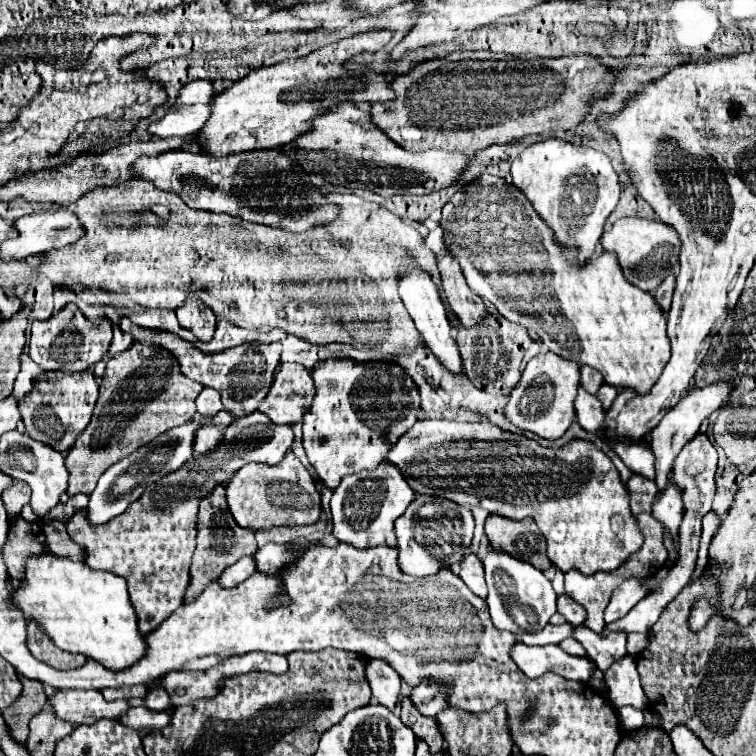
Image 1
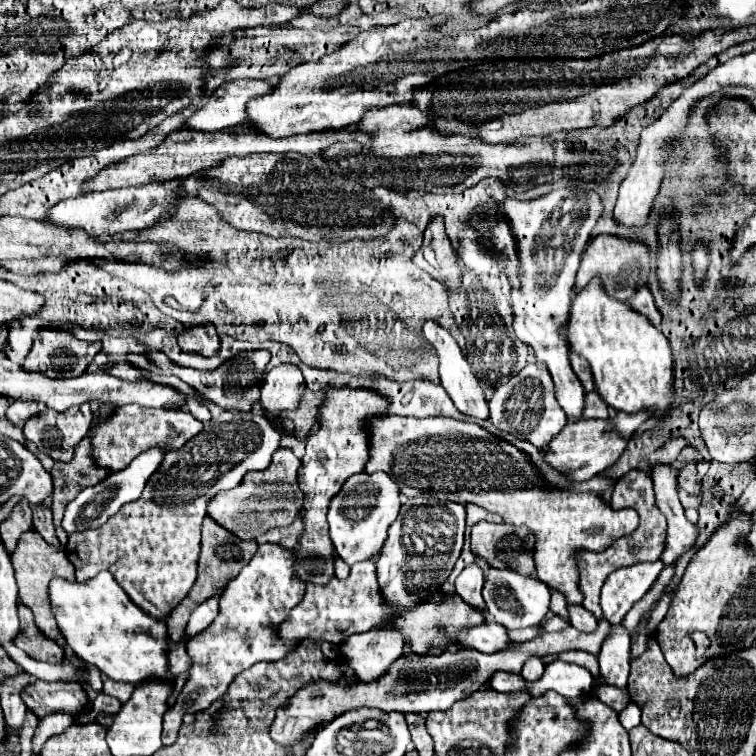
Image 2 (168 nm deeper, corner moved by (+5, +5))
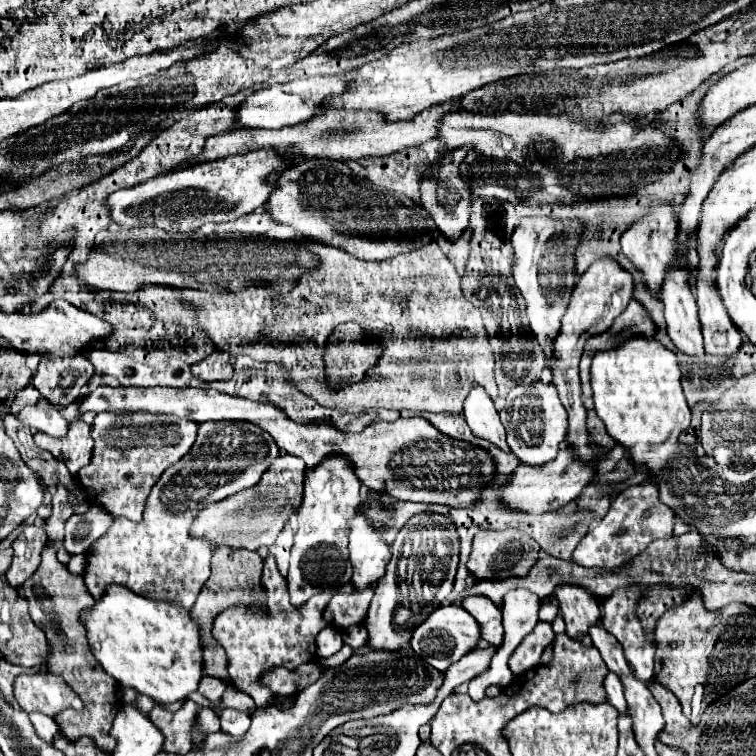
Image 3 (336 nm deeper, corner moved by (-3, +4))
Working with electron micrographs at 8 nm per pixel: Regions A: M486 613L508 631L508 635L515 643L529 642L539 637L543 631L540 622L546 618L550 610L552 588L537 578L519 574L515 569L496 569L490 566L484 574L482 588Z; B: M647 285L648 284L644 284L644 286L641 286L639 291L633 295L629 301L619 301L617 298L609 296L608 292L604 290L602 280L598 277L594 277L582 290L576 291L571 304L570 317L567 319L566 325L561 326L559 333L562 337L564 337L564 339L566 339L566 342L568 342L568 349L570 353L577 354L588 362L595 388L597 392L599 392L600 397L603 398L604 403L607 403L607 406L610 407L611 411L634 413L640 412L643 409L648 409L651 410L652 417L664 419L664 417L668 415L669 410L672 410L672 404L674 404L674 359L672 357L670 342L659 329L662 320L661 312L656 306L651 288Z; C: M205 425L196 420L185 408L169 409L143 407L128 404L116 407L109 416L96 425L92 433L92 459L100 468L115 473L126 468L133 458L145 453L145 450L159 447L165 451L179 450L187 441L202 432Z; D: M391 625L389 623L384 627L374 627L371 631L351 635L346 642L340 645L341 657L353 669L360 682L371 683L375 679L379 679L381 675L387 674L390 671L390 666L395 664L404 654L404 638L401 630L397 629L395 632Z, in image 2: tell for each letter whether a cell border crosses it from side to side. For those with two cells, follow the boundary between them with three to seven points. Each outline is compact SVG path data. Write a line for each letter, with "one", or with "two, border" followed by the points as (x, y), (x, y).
A: two, border (539, 625), (533, 624), (508, 631)
B: two, border (627, 302), (643, 314), (658, 328)
C: one
D: one

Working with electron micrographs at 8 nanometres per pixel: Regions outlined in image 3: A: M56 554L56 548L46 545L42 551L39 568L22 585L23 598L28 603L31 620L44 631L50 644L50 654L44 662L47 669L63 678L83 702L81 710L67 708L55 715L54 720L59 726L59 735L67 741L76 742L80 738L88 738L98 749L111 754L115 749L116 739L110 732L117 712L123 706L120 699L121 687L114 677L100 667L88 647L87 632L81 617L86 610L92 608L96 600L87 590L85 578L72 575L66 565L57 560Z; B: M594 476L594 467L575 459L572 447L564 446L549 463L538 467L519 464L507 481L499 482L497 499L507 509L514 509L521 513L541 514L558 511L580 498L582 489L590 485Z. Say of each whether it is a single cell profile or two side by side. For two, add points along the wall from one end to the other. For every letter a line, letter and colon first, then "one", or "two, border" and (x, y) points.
A: one
B: one

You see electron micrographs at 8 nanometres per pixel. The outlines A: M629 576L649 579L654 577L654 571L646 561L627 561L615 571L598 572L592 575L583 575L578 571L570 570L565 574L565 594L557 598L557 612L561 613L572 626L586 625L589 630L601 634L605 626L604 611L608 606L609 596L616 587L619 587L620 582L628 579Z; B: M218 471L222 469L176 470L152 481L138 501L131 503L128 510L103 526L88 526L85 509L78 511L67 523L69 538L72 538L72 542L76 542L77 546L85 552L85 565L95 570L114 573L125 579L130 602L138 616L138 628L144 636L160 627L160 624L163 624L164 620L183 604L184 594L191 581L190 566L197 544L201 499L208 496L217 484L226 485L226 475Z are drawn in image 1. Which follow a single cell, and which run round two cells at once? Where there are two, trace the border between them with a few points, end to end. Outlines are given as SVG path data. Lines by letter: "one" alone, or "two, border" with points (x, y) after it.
A: two, border (565, 594), (567, 593), (585, 611), (586, 616), (583, 624)
B: one

